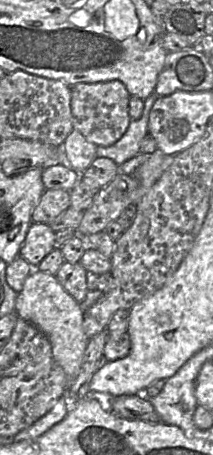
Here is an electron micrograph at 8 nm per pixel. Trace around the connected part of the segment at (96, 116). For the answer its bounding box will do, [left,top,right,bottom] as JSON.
[70,81,130,147]

